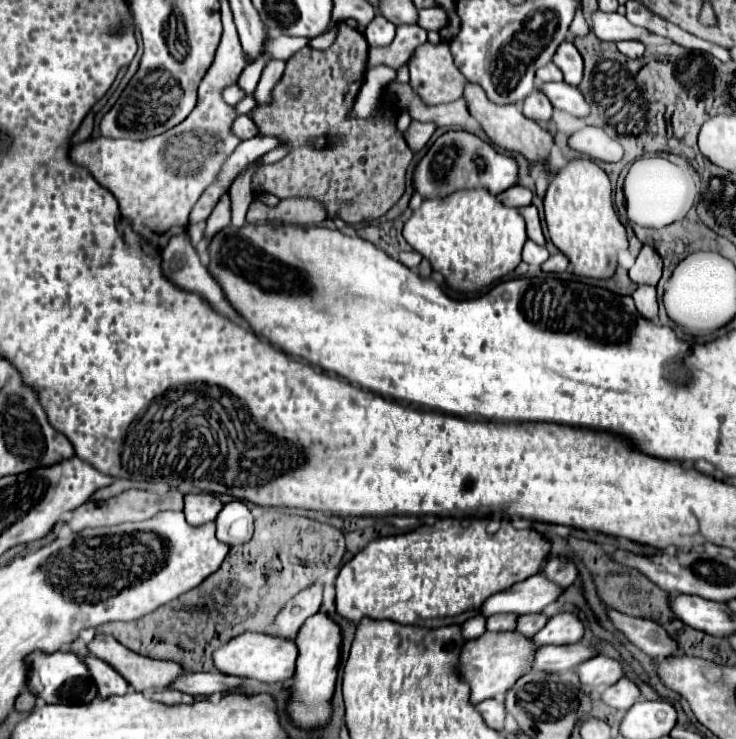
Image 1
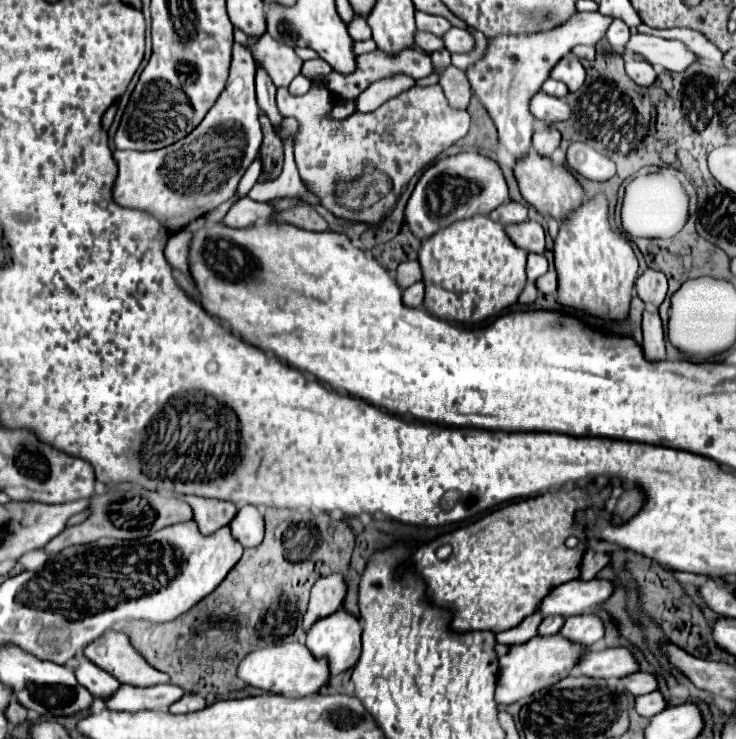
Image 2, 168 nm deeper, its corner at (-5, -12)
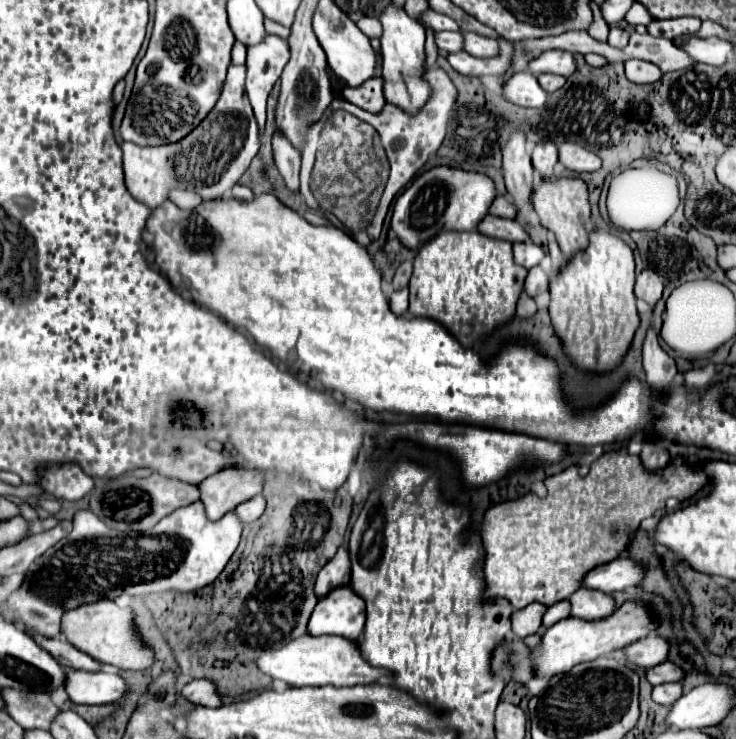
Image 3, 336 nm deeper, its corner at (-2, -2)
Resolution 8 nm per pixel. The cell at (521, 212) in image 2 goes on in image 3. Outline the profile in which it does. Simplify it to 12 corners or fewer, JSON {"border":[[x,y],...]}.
{"border":[[496,196],[490,214],[516,218],[516,206],[506,196]]}

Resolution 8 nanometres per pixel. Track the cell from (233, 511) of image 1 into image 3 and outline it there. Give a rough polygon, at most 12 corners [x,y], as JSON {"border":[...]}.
{"border":[[256,498],[242,502],[234,512],[242,524],[262,516],[266,502]]}

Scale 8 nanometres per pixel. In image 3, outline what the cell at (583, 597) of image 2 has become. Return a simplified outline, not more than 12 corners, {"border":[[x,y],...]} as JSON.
{"border":[[614,558],[582,578],[582,588],[612,594],[634,588],[644,570]]}

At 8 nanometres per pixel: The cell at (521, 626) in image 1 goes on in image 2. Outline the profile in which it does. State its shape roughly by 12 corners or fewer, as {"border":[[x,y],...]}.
{"border":[[545,616],[539,634],[557,634],[565,624],[563,616]]}

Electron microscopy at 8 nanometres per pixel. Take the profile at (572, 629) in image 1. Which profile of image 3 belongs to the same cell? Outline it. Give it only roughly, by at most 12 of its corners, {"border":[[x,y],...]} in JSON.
{"border":[[596,590],[570,596],[570,616],[602,620],[614,612],[612,596]]}

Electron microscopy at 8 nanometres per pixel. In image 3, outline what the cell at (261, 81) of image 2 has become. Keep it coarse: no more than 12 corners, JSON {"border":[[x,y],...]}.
{"border":[[282,130],[272,136],[274,162],[286,186],[298,192],[300,152]]}

